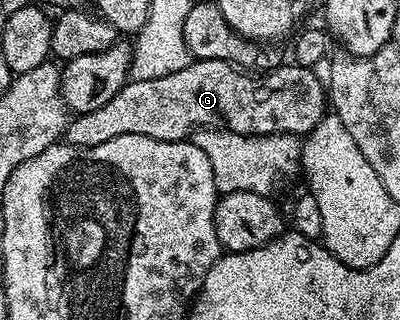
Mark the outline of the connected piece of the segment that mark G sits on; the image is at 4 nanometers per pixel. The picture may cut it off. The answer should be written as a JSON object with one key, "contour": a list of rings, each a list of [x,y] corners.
{"contour":[[[194,59],[189,67],[156,77],[148,81],[127,81],[100,109],[92,109],[83,115],[74,115],[67,122],[65,142],[74,147],[104,145],[112,137],[139,135],[156,141],[183,141],[193,136],[199,128],[224,128],[236,134],[262,135],[290,133],[302,137],[311,132],[325,116],[328,107],[326,87],[316,77],[313,68],[295,63],[279,64],[271,71],[254,76],[228,61],[219,59]]]}

